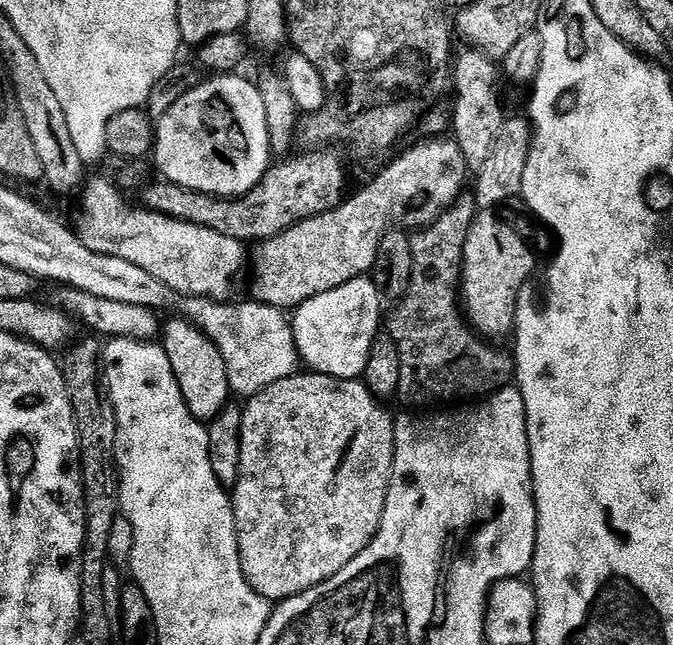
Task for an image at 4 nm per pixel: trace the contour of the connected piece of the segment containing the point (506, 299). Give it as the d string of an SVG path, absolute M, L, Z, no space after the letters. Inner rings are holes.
M492 210L477 211L476 219L468 227L468 237L462 249L462 308L469 325L481 337L504 336L513 331L516 322L516 303L520 289L529 283L528 275L532 272L532 256L524 245L524 240L508 224L503 224Z

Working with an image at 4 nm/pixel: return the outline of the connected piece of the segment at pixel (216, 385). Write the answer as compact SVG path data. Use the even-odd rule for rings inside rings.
M172 318L168 325L163 325L162 347L170 360L170 370L176 375L176 382L182 392L182 398L190 410L190 414L201 422L210 422L228 403L230 389L220 358L211 339L204 335L195 323L183 318Z

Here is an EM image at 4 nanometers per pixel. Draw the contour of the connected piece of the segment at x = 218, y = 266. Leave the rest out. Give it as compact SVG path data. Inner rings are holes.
M111 179L92 180L83 185L80 196L80 228L78 235L80 241L87 248L98 254L106 254L114 258L126 258L126 262L134 262L134 266L140 266L146 270L146 274L152 274L166 286L170 286L175 292L184 296L202 296L205 300L227 301L232 292L232 283L240 272L240 267L245 267L245 245L234 238L226 238L226 234L218 234L214 230L204 228L201 224L191 224L185 220L176 220L173 216L163 216L161 212L145 210L143 207L131 208L124 204L121 189Z

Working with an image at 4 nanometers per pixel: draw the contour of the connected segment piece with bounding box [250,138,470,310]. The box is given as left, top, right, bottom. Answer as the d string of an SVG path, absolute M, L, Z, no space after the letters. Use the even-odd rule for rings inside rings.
M447 138L447 140L428 140L425 144L416 144L413 146L409 152L404 152L400 157L397 158L393 164L388 164L368 185L365 186L361 192L356 192L347 197L343 202L340 203L334 210L329 212L323 212L317 216L312 216L308 220L299 220L294 226L287 228L282 234L278 234L274 238L269 240L259 241L255 245L256 253L251 253L250 256L250 268L252 264L252 296L251 299L257 304L265 304L271 308L278 308L281 310L294 310L302 302L306 302L310 298L314 298L318 294L326 294L326 290L334 290L338 286L342 286L346 282L350 282L354 278L363 276L365 274L371 273L376 267L376 255L378 254L378 246L380 245L381 238L386 235L389 231L392 216L404 216L408 212L408 207L416 200L416 220L420 226L431 226L436 223L441 212L450 208L453 202L461 195L462 189L460 187L464 184L464 179L469 179L470 173L467 168L466 159L463 158L462 150L456 144L455 140L452 138Z

